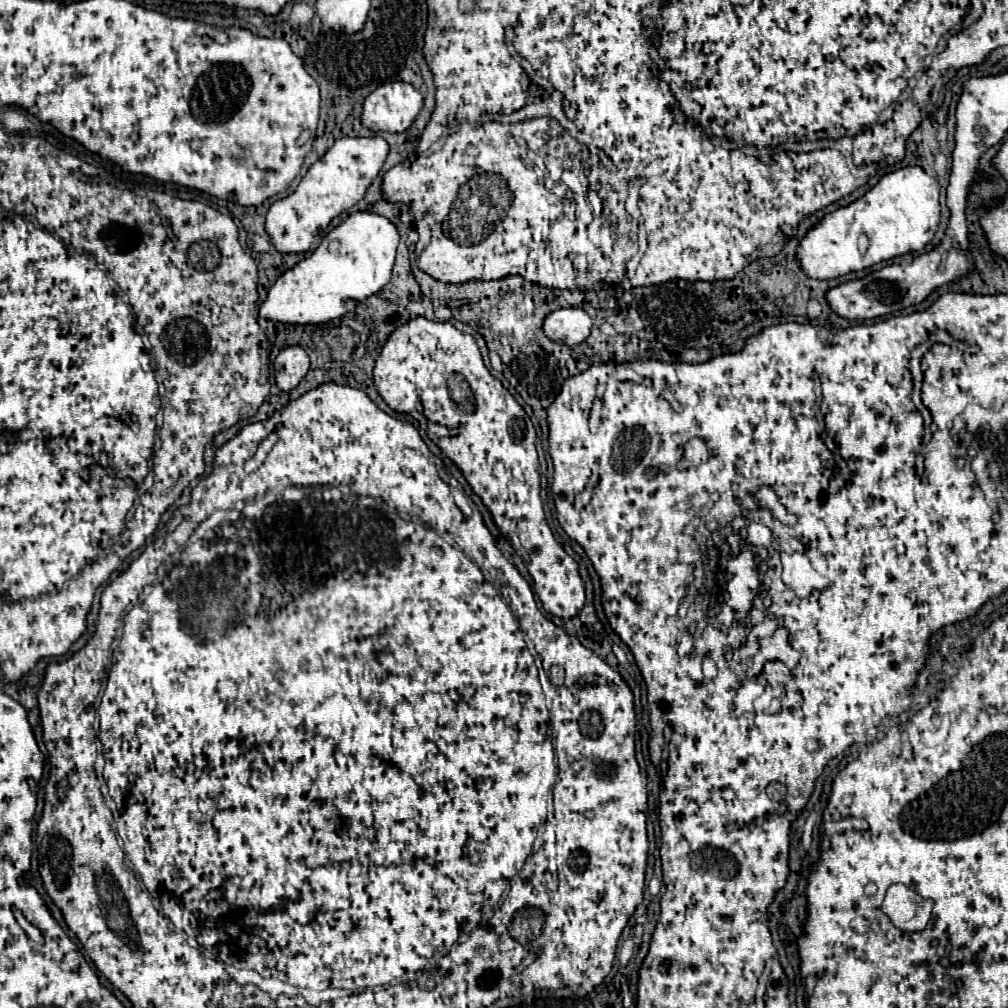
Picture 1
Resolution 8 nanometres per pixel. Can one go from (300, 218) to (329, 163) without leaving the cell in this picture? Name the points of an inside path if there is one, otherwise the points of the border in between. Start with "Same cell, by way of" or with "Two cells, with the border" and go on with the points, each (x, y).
Same cell, by way of (320, 189)

